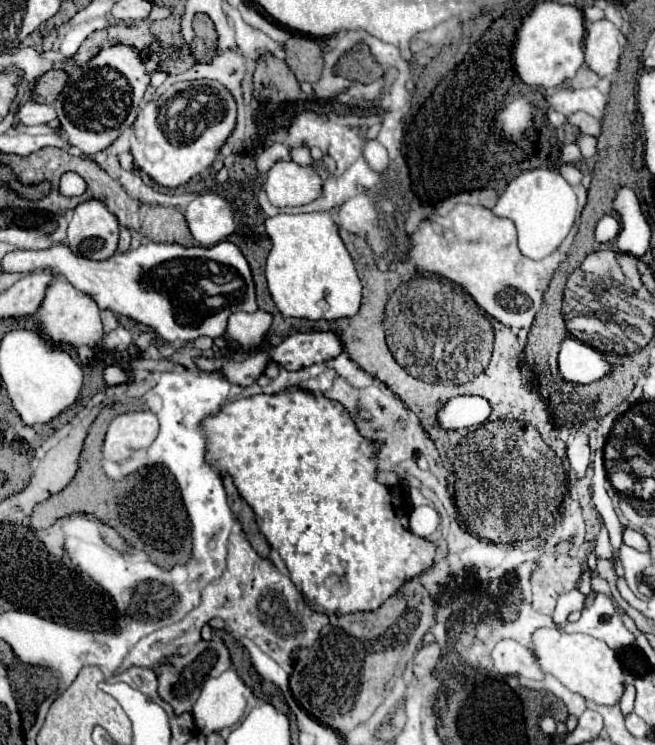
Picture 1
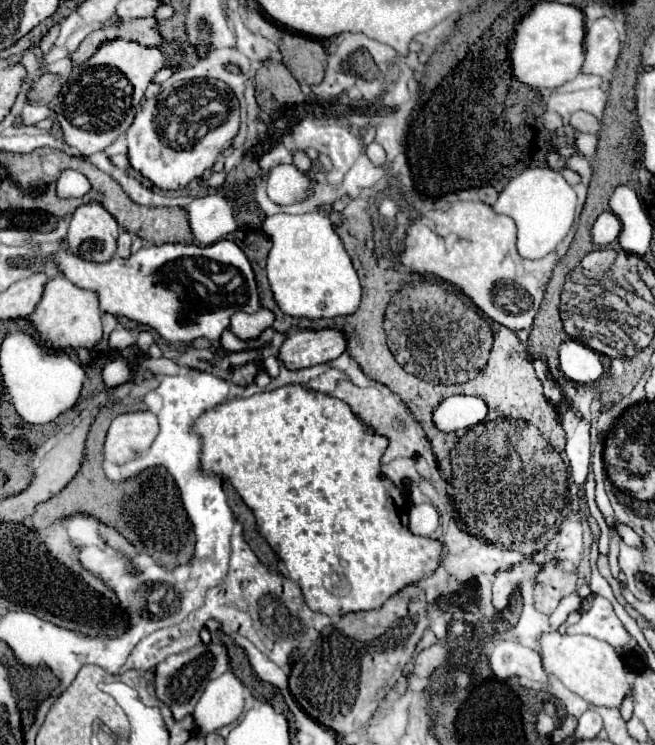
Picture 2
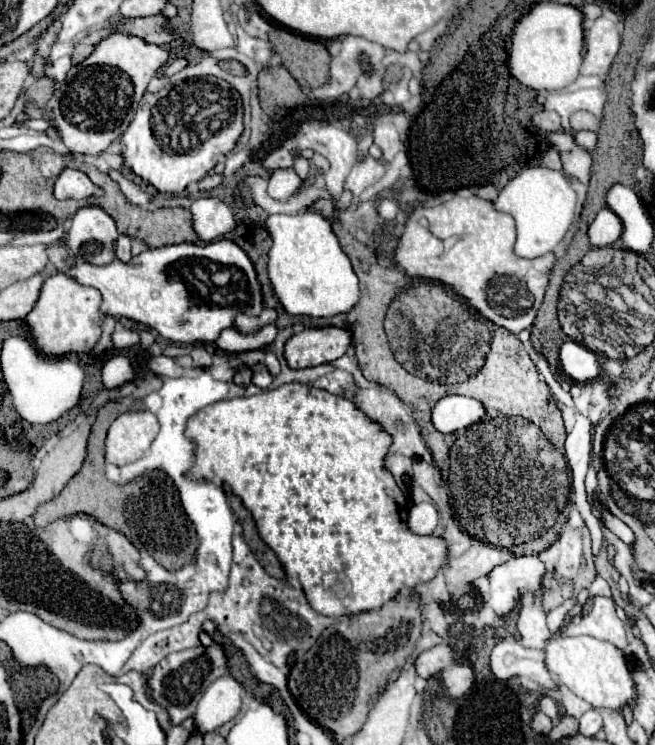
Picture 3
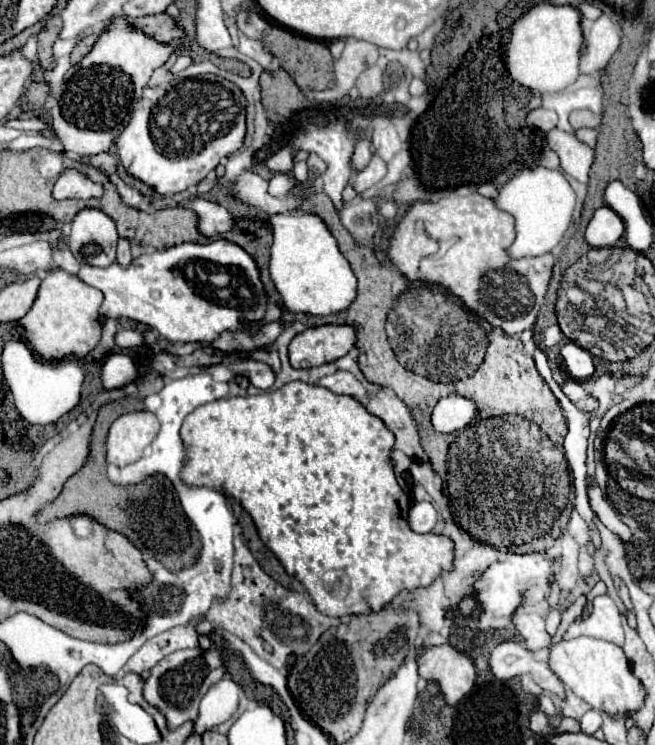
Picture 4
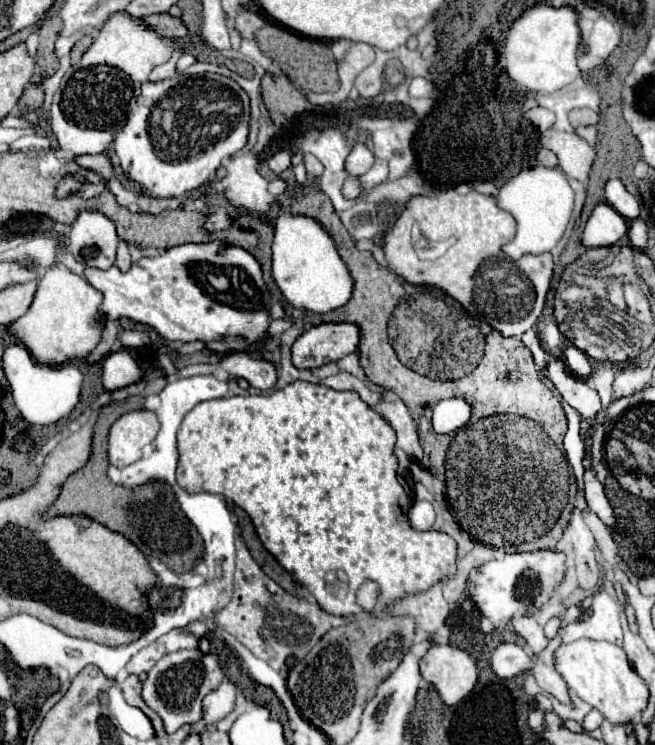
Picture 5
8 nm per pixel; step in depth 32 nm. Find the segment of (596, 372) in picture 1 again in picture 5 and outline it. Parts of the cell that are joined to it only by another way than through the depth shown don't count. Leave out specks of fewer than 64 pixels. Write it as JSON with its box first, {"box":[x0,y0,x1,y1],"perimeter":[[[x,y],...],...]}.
{"box":[564,346,592,378],"perimeter":[[[566,346],[564,348],[564,362],[568,364],[570,374],[574,374],[576,378],[586,378],[592,374],[592,362],[590,356],[582,350],[578,350],[576,346]]]}

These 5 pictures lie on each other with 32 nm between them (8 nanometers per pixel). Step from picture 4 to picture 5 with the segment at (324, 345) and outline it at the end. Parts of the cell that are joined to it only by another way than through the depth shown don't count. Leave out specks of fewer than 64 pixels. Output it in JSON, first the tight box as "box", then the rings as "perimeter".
{"box":[292,324,360,368],"perimeter":[[[320,324],[300,334],[292,344],[296,368],[318,368],[336,362],[358,348],[360,332],[354,324]]]}

